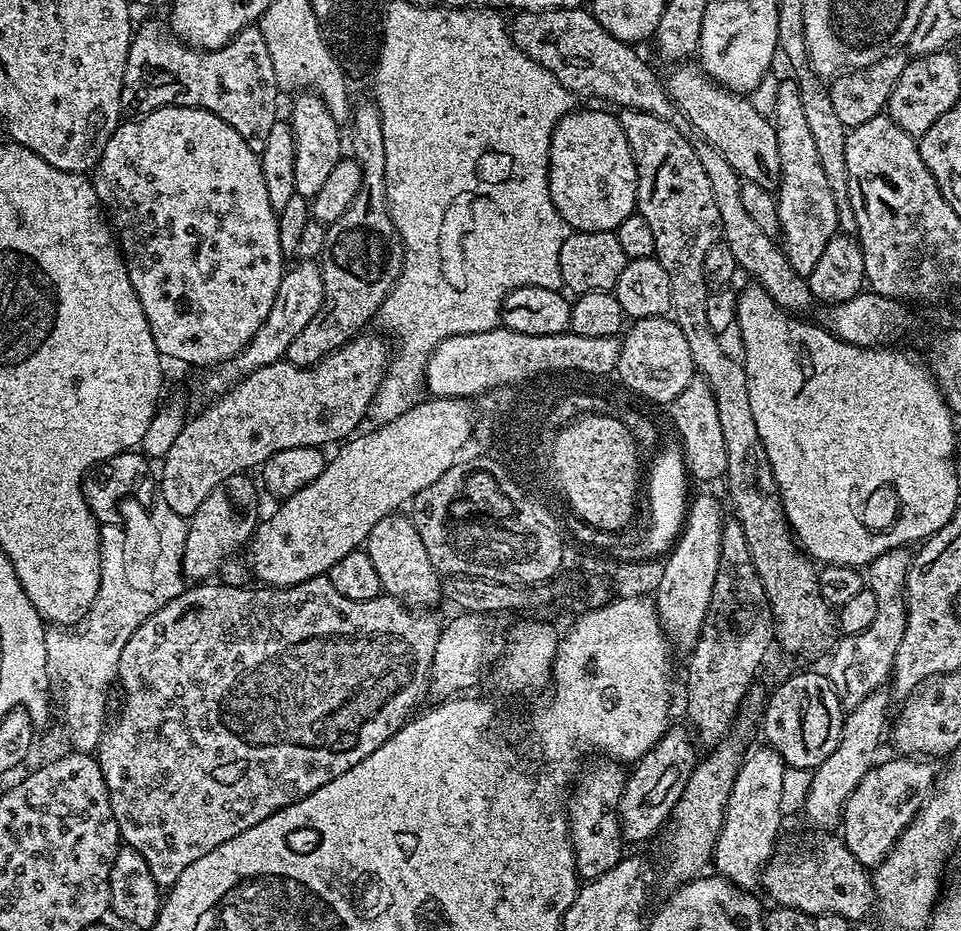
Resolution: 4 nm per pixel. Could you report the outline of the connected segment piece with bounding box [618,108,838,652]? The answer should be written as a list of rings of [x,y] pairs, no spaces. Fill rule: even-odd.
[[[633,108],[623,109],[618,119],[636,163],[636,212],[642,218],[646,218],[646,223],[650,225],[650,230],[654,233],[654,258],[670,278],[671,319],[675,320],[676,325],[682,330],[690,346],[690,354],[699,379],[705,380],[710,386],[714,402],[718,406],[718,423],[722,425],[722,442],[726,446],[728,496],[732,499],[733,510],[736,511],[733,512],[734,518],[745,531],[754,570],[766,590],[766,598],[772,611],[775,643],[781,644],[788,652],[820,652],[823,648],[824,651],[831,649],[838,632],[834,609],[826,603],[818,590],[817,565],[796,543],[796,538],[788,527],[788,519],[784,517],[780,492],[776,488],[774,474],[770,470],[770,462],[762,446],[762,438],[758,438],[758,426],[754,426],[754,410],[750,410],[748,379],[744,373],[743,363],[737,357],[735,360],[720,345],[721,337],[714,330],[710,330],[710,324],[706,322],[706,298],[710,289],[706,282],[706,274],[702,270],[702,261],[706,259],[706,250],[710,250],[710,246],[714,246],[721,239],[718,205],[714,203],[714,190],[710,190],[710,178],[706,178],[702,162],[698,162],[694,146],[690,146],[690,142],[682,138],[682,134],[674,130],[670,122]]]

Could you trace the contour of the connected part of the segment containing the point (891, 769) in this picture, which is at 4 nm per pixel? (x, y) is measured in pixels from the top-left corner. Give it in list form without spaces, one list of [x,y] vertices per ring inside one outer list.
[[[895,758],[896,760],[884,760],[872,765],[872,769],[862,774],[862,782],[854,786],[854,794],[846,798],[844,815],[842,817],[842,839],[844,845],[854,854],[854,858],[865,868],[875,869],[886,858],[886,854],[898,842],[902,830],[910,826],[912,819],[920,813],[920,807],[928,800],[934,791],[934,785],[938,779],[938,768],[935,768],[933,761],[928,758]]]

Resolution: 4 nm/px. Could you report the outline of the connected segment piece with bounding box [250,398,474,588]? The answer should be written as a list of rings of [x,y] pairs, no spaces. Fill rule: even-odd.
[[[424,398],[421,399],[413,408],[406,410],[402,414],[398,414],[398,418],[393,420],[385,420],[373,432],[361,431],[359,434],[353,435],[347,442],[341,443],[339,447],[335,449],[336,457],[329,459],[325,463],[322,474],[318,474],[318,478],[314,482],[310,482],[306,486],[294,493],[293,496],[283,497],[279,501],[280,504],[276,508],[276,513],[267,520],[267,518],[261,519],[257,523],[256,531],[252,533],[250,541],[250,549],[252,548],[252,564],[250,563],[251,575],[257,576],[261,585],[269,588],[289,588],[294,586],[298,582],[306,582],[310,578],[315,576],[323,576],[332,569],[334,562],[338,562],[341,558],[346,558],[346,554],[357,551],[365,543],[370,532],[378,522],[382,521],[382,518],[386,518],[388,515],[395,513],[397,510],[403,509],[404,504],[407,505],[413,500],[417,494],[422,490],[426,490],[426,486],[430,486],[434,482],[438,482],[438,478],[442,478],[442,474],[446,474],[446,470],[450,470],[450,466],[461,455],[460,447],[469,443],[472,428],[474,423],[474,412],[468,409],[469,401],[464,398]]]

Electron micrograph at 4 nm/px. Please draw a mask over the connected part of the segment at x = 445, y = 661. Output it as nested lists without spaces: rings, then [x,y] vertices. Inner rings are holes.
[[[460,612],[459,614],[456,614],[456,617],[453,618],[452,621],[449,622],[449,624],[445,623],[443,627],[440,629],[440,634],[438,638],[438,644],[435,646],[434,650],[434,661],[431,662],[431,680],[429,681],[429,695],[434,696],[437,701],[444,701],[447,698],[455,697],[457,694],[464,694],[467,693],[469,690],[475,689],[472,688],[475,686],[476,683],[480,680],[480,675],[487,673],[489,669],[493,667],[494,664],[494,657],[497,655],[498,652],[498,644],[496,648],[496,636],[494,633],[492,633],[492,623],[493,621],[489,619],[489,617],[486,616],[475,616],[472,612]]]

